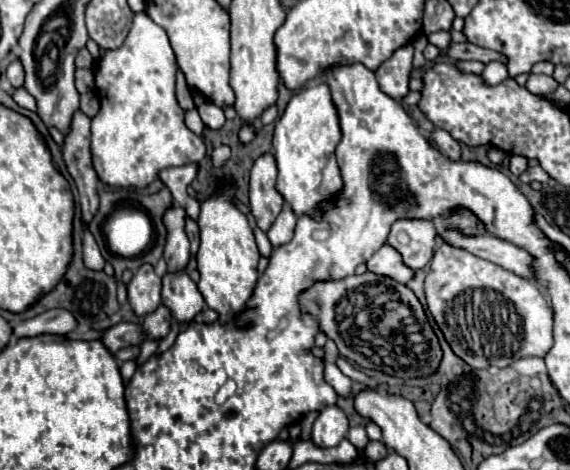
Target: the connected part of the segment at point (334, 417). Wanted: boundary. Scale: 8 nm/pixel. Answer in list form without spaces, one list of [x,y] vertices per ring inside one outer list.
[[[331,405],[331,407],[325,407],[317,417],[317,421],[313,423],[311,441],[315,443],[315,447],[321,447],[321,449],[337,447],[339,441],[345,437],[347,429],[349,429],[349,421],[345,413],[337,405]]]

